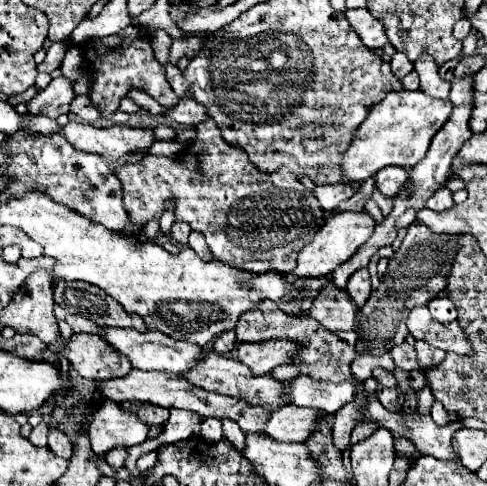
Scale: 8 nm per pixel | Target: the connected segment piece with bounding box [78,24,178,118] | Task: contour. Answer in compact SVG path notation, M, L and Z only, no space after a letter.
M134 24L126 26L118 34L106 36L106 38L92 38L86 46L78 46L84 52L84 58L92 64L94 76L90 82L88 98L92 104L100 110L104 118L110 118L122 100L130 90L142 90L150 94L158 104L164 108L172 108L178 104L178 96L170 88L164 66L156 60L152 46L150 46L150 32L144 28L138 28Z

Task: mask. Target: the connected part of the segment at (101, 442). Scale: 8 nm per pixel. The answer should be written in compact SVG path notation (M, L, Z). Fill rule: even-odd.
M104 402L100 410L96 410L96 422L88 426L88 434L92 440L92 450L102 456L116 446L130 448L134 444L142 444L148 438L150 426L144 424L136 414L120 408L118 402Z

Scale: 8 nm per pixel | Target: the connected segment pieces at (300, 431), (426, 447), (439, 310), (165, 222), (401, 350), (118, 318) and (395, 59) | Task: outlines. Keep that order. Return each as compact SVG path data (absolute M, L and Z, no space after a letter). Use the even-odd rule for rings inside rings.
M288 404L272 412L266 424L266 434L278 442L304 444L316 430L322 428L322 424L326 424L328 430L332 430L334 414L316 410L316 408L300 408L300 406Z
M368 378L368 380L366 380L366 398L368 398L368 406L366 406L364 418L362 418L360 422L366 422L366 420L368 420L368 422L374 422L374 424L378 424L380 428L390 430L396 438L406 438L406 440L410 440L410 442L416 446L416 450L418 450L420 454L430 454L430 456L440 458L440 460L454 460L454 462L460 462L460 458L456 458L456 452L452 450L452 442L450 442L450 440L452 440L452 434L454 434L454 432L460 428L464 428L461 421L448 424L448 426L438 426L438 424L432 420L432 416L422 416L422 414L418 414L418 412L404 418L404 416L398 414L398 412L386 410L374 394L376 394L376 384L372 384L370 378Z
M434 298L430 304L428 304L428 310L430 310L430 314L438 320L438 322L452 322L452 320L456 320L456 308L454 308L454 304L452 304L452 300L450 298Z
M172 198L172 200L167 201L165 203L165 212L159 220L160 230L166 236L169 235L172 224L175 221L175 217L174 217L175 205L176 203L174 201L174 198Z
M400 344L400 346L394 346L392 350L390 350L390 354L392 354L392 358L394 358L394 362L396 362L396 366L398 368L402 368L402 370L406 370L406 372L410 372L410 370L420 370L420 366L418 366L418 360L416 360L416 350L414 350L414 346L410 346L410 344Z
M60 280L54 286L54 302L72 314L80 314L100 326L118 326L118 328L146 328L142 318L126 312L120 302L104 294L104 290L88 286L86 282L68 282Z
M396 52L392 56L392 62L390 64L392 64L392 72L396 74L396 78L404 78L406 74L412 72L412 62L404 54L400 54L400 52Z

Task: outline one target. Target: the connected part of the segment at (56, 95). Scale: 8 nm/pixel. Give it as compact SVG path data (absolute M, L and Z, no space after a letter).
M58 76L50 82L48 88L40 90L28 102L28 114L44 114L48 118L58 118L60 114L68 114L70 102L74 98L72 84L64 76Z

